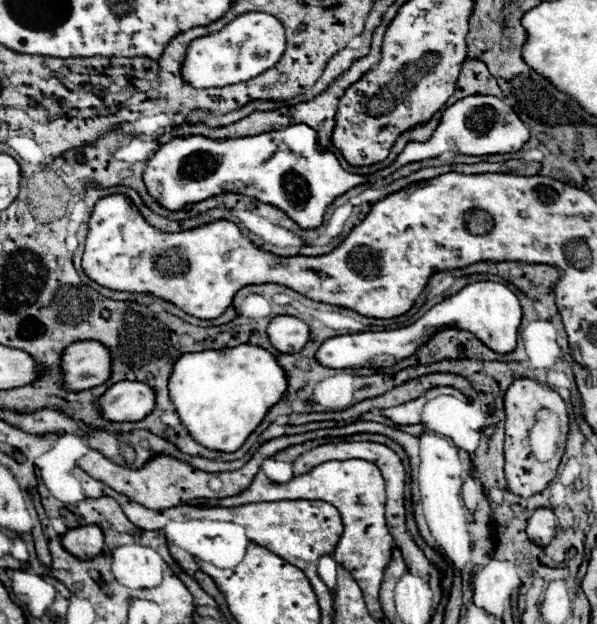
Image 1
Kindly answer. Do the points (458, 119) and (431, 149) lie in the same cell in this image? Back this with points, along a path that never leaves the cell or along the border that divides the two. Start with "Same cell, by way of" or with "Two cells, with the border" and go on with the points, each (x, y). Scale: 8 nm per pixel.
Same cell, by way of (443, 133)

